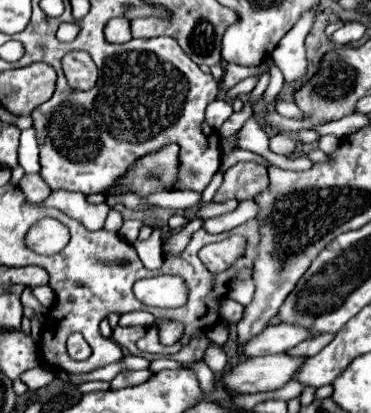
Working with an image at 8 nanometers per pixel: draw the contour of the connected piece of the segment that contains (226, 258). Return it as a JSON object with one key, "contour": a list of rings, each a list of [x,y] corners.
{"contour":[[[232,235],[220,243],[212,243],[200,249],[200,259],[210,273],[222,273],[234,265],[236,259],[244,255],[246,237]]]}

